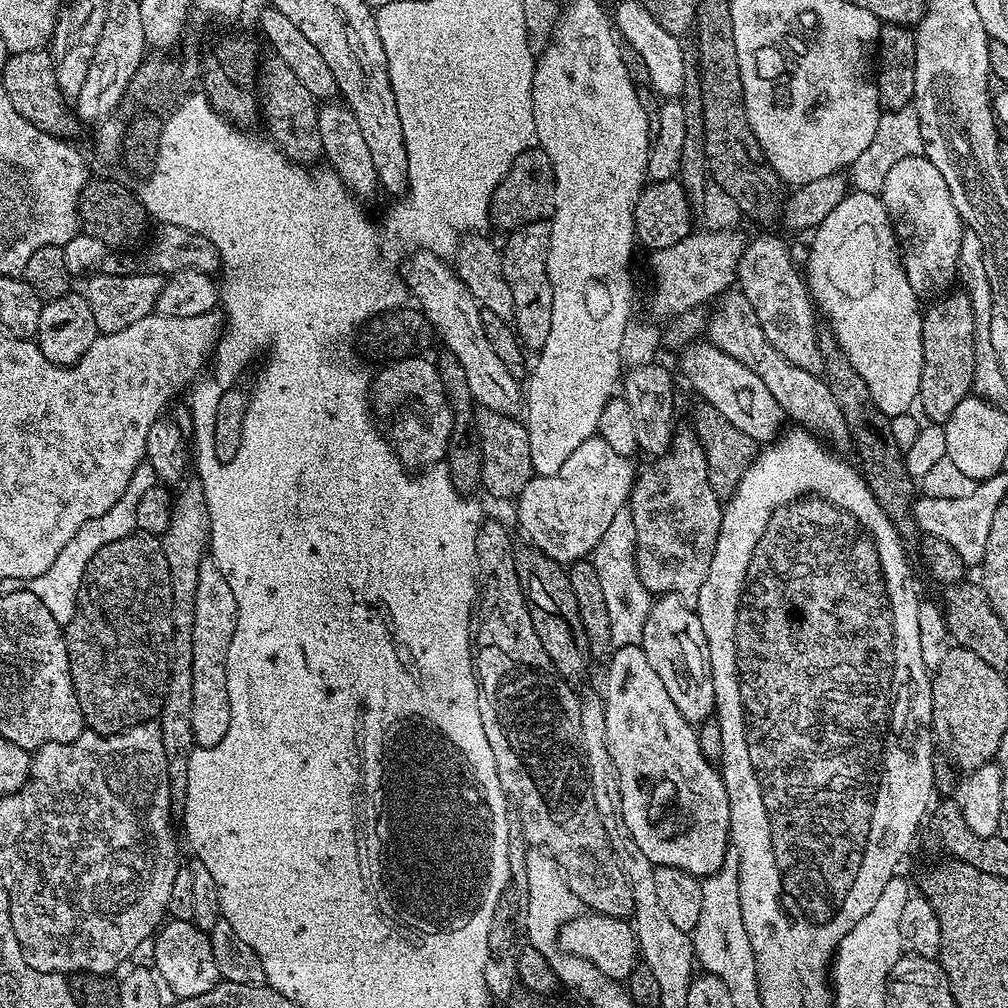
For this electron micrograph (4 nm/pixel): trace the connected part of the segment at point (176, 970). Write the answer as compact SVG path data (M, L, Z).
M169 919L155 933L151 948L152 956L156 959L155 971L163 987L173 992L173 997L185 1000L194 998L198 994L206 994L206 990L219 984L222 979L218 970L218 962L214 962L211 935L190 920Z

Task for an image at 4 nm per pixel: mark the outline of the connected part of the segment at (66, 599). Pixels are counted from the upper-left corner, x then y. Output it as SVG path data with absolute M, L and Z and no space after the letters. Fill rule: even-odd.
M121 502L110 506L106 514L86 522L86 526L82 526L82 530L78 530L78 534L74 534L74 538L66 542L62 554L54 558L54 566L50 566L46 574L38 574L38 578L27 581L27 591L34 593L45 604L46 610L54 614L54 622L62 626L68 625L70 618L74 618L78 590L84 580L84 575L88 572L88 564L94 558L94 554L98 554L102 546L110 542L118 542L118 538L126 538L134 531L137 531L135 503Z

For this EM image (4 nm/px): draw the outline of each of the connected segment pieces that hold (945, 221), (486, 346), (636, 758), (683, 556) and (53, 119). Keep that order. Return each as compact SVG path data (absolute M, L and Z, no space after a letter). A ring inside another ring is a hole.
M923 154L902 158L902 162L886 174L882 199L896 232L900 260L904 264L906 278L910 278L910 290L914 290L922 302L935 301L953 291L958 280L956 267L966 225L958 214L958 206L954 206L954 198L950 198L946 178L938 174L936 167Z
M416 250L406 272L406 288L416 295L415 303L425 318L432 323L433 333L444 343L443 347L462 362L466 370L466 382L470 382L470 394L480 408L489 408L498 414L516 416L522 408L522 384L517 376L510 374L506 362L498 358L498 350L486 336L484 312L459 276L448 264L447 259L427 250Z
M639 644L617 648L611 660L607 661L606 668L608 681L602 687L606 742L610 758L614 758L614 770L618 770L622 818L626 822L626 830L630 830L630 838L638 842L638 850L650 858L653 866L674 866L697 878L714 874L730 850L732 830L730 798L726 794L721 769L702 754L697 729L689 720L682 718L670 694L666 694L662 678L658 678Z
M681 427L679 431L673 435L672 447L664 453L663 456L651 461L652 468L648 468L637 475L633 485L632 494L630 497L630 511L634 518L634 534L636 535L636 565L638 566L638 574L642 578L642 582L646 585L649 591L653 594L663 593L665 590L673 587L672 580L668 576L693 576L696 582L703 581L704 576L710 570L710 562L714 558L714 546L718 542L718 534L722 526L722 500L714 494L714 490L708 481L708 463L706 462L706 454L704 448L700 444L700 439L697 438L695 431L691 427Z
M51 51L11 53L2 70L2 76L4 76L2 87L10 97L10 103L14 105L14 110L18 110L18 114L22 114L22 118L26 118L26 122L38 126L38 130L51 136L72 138L76 132L78 120L70 111L69 101L60 93L60 87L56 81L56 69L52 66Z

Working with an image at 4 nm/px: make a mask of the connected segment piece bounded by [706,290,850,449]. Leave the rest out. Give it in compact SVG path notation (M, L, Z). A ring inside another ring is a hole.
M729 290L723 293L715 301L710 313L711 319L706 331L707 339L714 346L718 346L718 350L730 354L730 358L738 358L742 366L750 366L750 370L754 370L754 374L758 374L758 378L766 382L770 394L778 398L785 417L792 419L793 416L796 422L813 433L819 434L829 445L837 449L849 447L850 437L846 418L842 416L842 410L834 394L830 394L827 379L823 375L802 370L802 366L790 362L790 358L782 358L782 354L774 350L770 338L766 338L754 314L754 306L739 290Z

